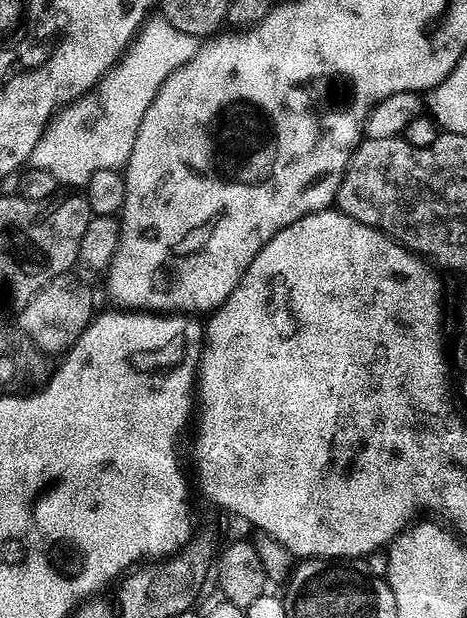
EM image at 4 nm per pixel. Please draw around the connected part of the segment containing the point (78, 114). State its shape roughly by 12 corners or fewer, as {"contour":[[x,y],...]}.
{"contour":[[147,17],[29,165],[85,187],[125,167],[148,104],[199,39]]}

